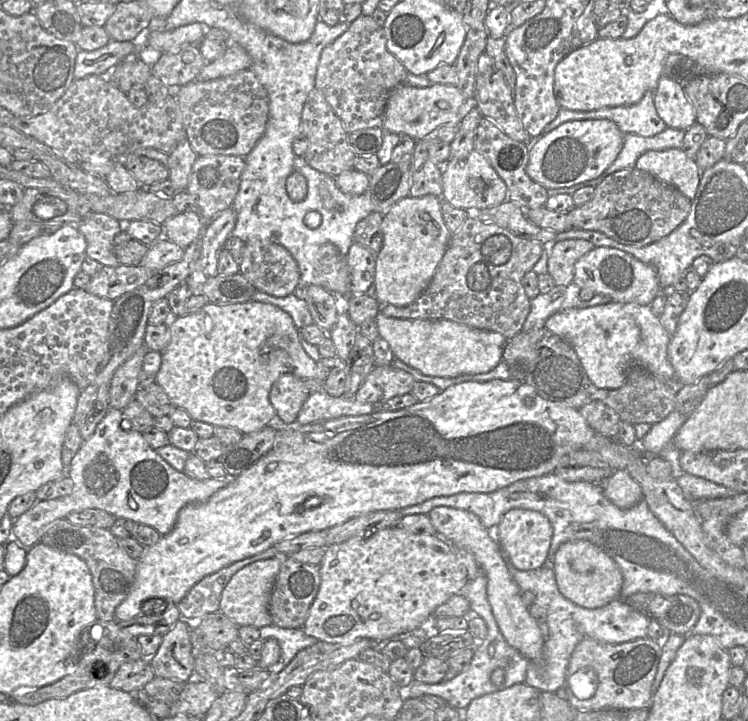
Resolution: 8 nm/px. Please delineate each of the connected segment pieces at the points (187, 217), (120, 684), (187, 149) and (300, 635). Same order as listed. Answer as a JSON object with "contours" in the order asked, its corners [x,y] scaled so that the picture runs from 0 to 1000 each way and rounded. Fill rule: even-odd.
{"contours":[[[[265,293],[238,295],[218,309],[218,329],[249,345],[259,333],[269,330],[274,313]]],[[[187,914],[164,921],[152,936],[146,951],[171,961],[179,961],[207,939],[201,918],[195,914]]],[[[250,193],[238,198],[235,205],[225,215],[226,245],[237,266],[247,265],[258,227],[265,215],[255,205]]],[[[369,867],[354,868],[346,872],[348,886],[369,886],[376,899],[376,913],[380,924],[393,914],[405,900],[426,890],[422,885],[410,881],[404,871],[376,871]]]]}

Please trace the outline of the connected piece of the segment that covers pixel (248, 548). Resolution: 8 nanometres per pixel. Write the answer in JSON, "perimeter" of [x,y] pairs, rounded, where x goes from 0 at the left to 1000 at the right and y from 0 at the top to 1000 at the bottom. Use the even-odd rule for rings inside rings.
{"perimeter":[[[686,524],[680,527],[659,526],[648,530],[618,530],[596,538],[572,555],[560,556],[531,570],[456,577],[409,589],[401,588],[398,584],[390,588],[378,588],[369,581],[361,589],[364,588],[374,588],[377,594],[369,602],[365,621],[357,630],[317,660],[305,674],[291,680],[277,695],[246,702],[239,709],[231,735],[223,742],[215,743],[209,755],[193,760],[191,768],[183,777],[182,796],[175,818],[154,846],[156,861],[175,860],[202,850],[215,852],[227,838],[237,839],[254,817],[274,799],[307,782],[353,766],[382,746],[414,736],[430,736],[495,710],[536,707],[579,689],[600,688],[618,682],[656,684],[694,666],[739,656],[755,631],[782,623],[782,619],[798,601],[787,591],[774,567],[730,555],[713,537]]]}

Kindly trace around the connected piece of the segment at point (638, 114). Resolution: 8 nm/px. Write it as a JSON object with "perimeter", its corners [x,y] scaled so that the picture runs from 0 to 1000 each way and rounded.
{"perimeter":[[[865,126],[857,139],[846,146],[810,148],[791,154],[766,154],[750,150],[743,164],[726,180],[730,186],[750,172],[767,166],[811,165],[821,169],[830,183],[872,190],[892,176],[876,150],[873,126]]]}

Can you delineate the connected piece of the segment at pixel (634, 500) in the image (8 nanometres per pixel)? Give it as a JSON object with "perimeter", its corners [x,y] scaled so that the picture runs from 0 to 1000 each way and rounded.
{"perimeter":[[[822,652],[807,669],[810,691],[832,706],[846,703],[860,692],[857,674],[836,652]]]}

